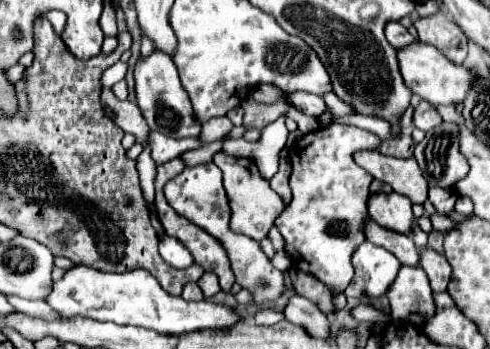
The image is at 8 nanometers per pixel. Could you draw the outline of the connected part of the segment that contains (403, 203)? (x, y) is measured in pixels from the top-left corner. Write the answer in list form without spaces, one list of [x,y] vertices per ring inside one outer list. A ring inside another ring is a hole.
[[[375,192],[375,194],[369,194],[367,198],[367,210],[369,210],[369,216],[385,228],[397,230],[401,234],[411,232],[413,212],[411,212],[409,198],[397,192],[389,192],[389,194]]]

